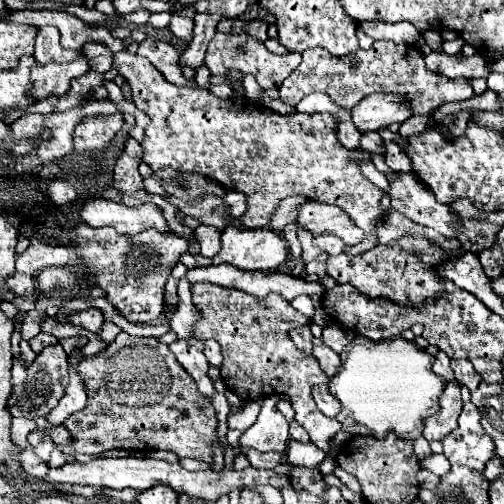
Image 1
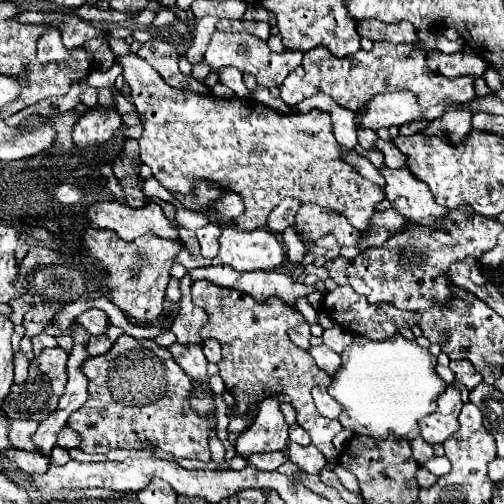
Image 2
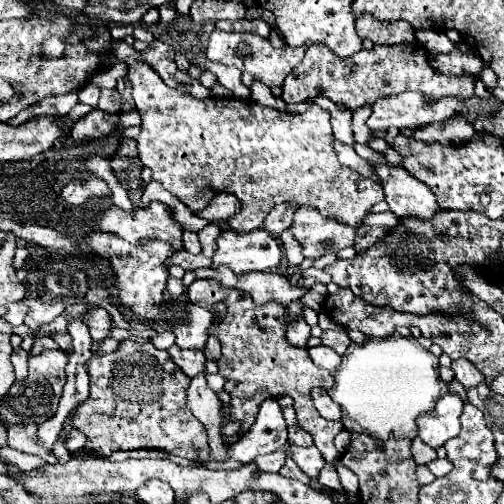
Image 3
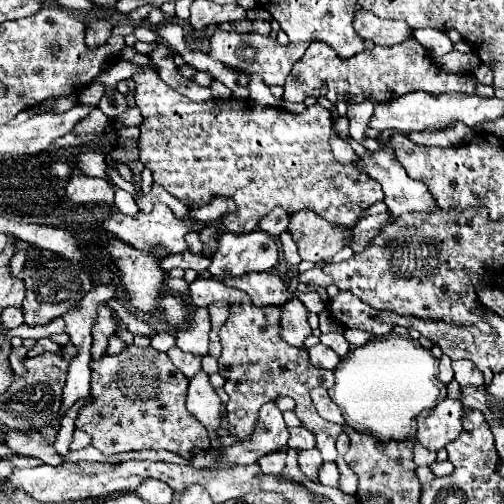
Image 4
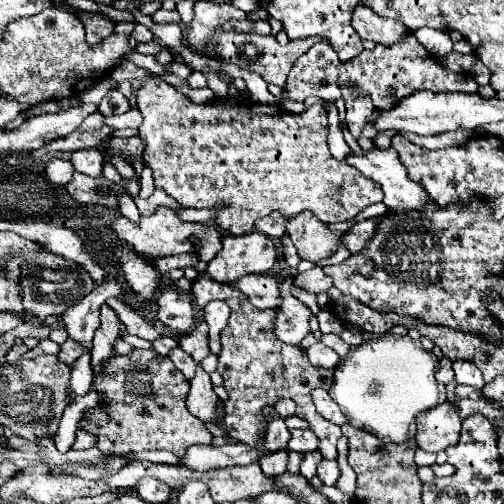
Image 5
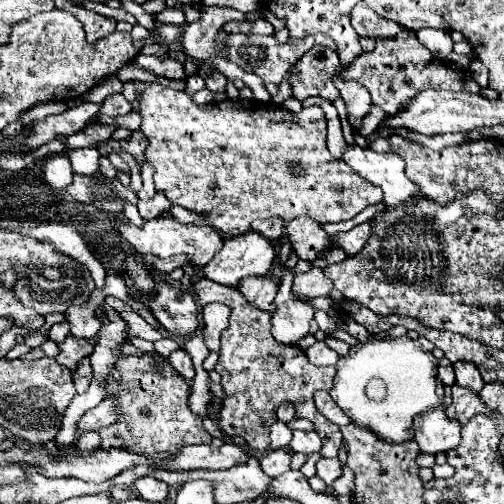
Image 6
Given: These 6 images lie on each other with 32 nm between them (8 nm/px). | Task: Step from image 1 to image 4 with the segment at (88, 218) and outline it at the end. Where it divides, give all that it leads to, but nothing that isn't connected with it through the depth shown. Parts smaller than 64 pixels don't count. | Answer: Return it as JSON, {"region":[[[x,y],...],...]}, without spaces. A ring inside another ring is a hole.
{"region":[[[154,204],[154,210],[150,214],[144,214],[140,212],[138,218],[130,218],[130,216],[124,216],[120,212],[112,214],[106,222],[104,222],[104,228],[108,232],[112,232],[116,238],[128,242],[130,246],[138,248],[138,250],[154,250],[154,246],[162,246],[166,248],[168,254],[180,254],[180,252],[186,252],[188,246],[186,246],[186,240],[184,236],[188,232],[200,232],[202,228],[200,226],[194,226],[194,224],[188,224],[184,220],[178,220],[174,216],[174,212],[166,206],[166,204]]]}

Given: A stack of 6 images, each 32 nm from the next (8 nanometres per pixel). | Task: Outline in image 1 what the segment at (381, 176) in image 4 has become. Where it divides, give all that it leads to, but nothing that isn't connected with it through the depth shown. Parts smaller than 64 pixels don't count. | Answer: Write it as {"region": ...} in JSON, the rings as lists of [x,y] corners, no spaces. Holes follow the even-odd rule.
{"region":[[[394,172],[394,176],[386,174],[386,178],[390,182],[386,194],[390,196],[392,208],[396,208],[400,214],[408,216],[420,226],[434,228],[444,236],[454,236],[452,228],[448,226],[456,220],[454,210],[436,202],[432,190],[422,180],[406,172]]]}

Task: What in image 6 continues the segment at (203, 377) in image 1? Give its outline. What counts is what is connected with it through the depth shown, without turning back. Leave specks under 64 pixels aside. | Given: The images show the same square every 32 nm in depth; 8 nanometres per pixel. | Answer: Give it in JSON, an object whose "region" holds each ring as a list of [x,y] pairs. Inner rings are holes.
{"region":[[[178,349],[172,352],[168,357],[168,360],[180,376],[184,376],[186,380],[192,380],[194,378],[195,368],[192,359],[190,354],[184,349]]]}

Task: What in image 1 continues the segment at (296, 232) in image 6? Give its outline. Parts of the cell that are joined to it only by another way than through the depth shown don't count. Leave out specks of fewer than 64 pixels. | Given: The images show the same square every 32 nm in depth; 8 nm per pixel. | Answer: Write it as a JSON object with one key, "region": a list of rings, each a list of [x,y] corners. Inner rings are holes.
{"region":[[[306,202],[298,212],[296,224],[310,230],[314,236],[322,232],[334,232],[348,246],[360,244],[366,236],[360,228],[356,228],[356,224],[352,224],[344,210],[330,204]]]}

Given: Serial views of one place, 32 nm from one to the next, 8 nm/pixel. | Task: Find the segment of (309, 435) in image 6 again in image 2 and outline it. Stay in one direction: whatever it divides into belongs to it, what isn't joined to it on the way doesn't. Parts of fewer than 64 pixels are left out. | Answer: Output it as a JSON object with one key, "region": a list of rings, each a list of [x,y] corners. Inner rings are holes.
{"region":[[[298,424],[290,426],[290,440],[296,442],[296,444],[300,444],[300,446],[308,446],[312,442],[310,436],[308,436],[308,432],[302,426],[298,426]]]}

